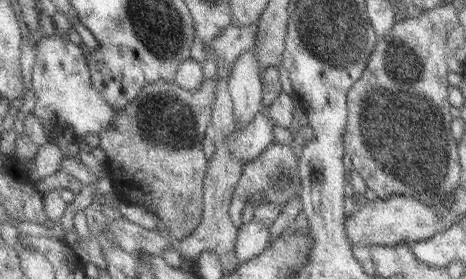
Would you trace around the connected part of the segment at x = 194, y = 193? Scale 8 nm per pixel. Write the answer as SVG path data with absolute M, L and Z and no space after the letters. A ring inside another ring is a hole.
M217 75L204 79L202 84L193 91L184 90L180 85L177 85L173 81L156 81L152 84L146 84L143 86L143 89L140 90L138 96L132 101L129 102L120 112L116 112L110 126L103 130L99 134L100 137L100 148L104 150L107 156L107 172L110 174L111 182L114 186L114 192L120 196L120 200L124 201L128 204L138 204L138 206L144 206L145 209L152 211L152 213L158 217L161 221L161 224L166 226L170 235L174 239L182 239L188 237L195 229L200 225L202 220L202 212L203 212L203 182L206 176L207 171L207 160L204 157L204 152L202 151L202 141L204 140L204 136L207 133L207 127L209 126L209 122L211 119L211 114L213 111L213 106L216 100L215 88L217 85ZM130 192L136 192L134 196L142 196L142 198L138 198L138 200L132 200L127 194Z

